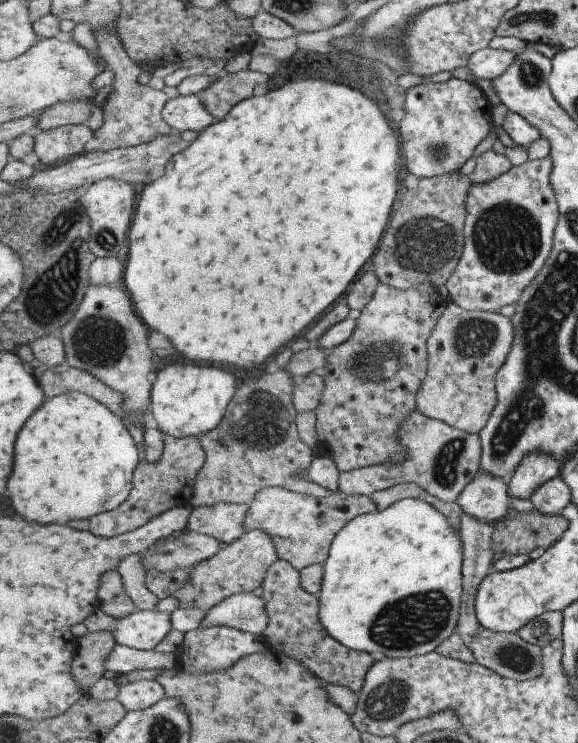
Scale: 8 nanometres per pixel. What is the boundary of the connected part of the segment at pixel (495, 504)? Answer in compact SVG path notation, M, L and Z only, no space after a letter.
M481 471L465 488L458 501L462 512L483 522L495 524L512 508L509 482Z

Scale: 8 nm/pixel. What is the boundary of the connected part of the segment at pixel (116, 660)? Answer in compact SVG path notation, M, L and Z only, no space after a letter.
M116 645L105 658L105 668L118 675L135 670L160 670L176 667L174 654L153 651L141 651L126 645Z

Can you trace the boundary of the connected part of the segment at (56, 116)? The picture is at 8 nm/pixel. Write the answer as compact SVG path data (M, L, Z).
M94 100L59 102L41 114L37 114L39 118L37 126L45 131L61 126L87 124L92 105L95 106Z

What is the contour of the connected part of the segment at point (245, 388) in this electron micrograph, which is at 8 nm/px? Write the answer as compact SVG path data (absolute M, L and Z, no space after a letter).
M275 366L259 379L249 379L239 385L224 421L201 437L206 455L203 469L196 478L191 507L217 502L251 504L261 490L275 487L317 497L342 493L326 490L307 478L299 478L299 472L309 470L314 455L313 448L298 434L298 412L293 401L295 385L296 378Z

